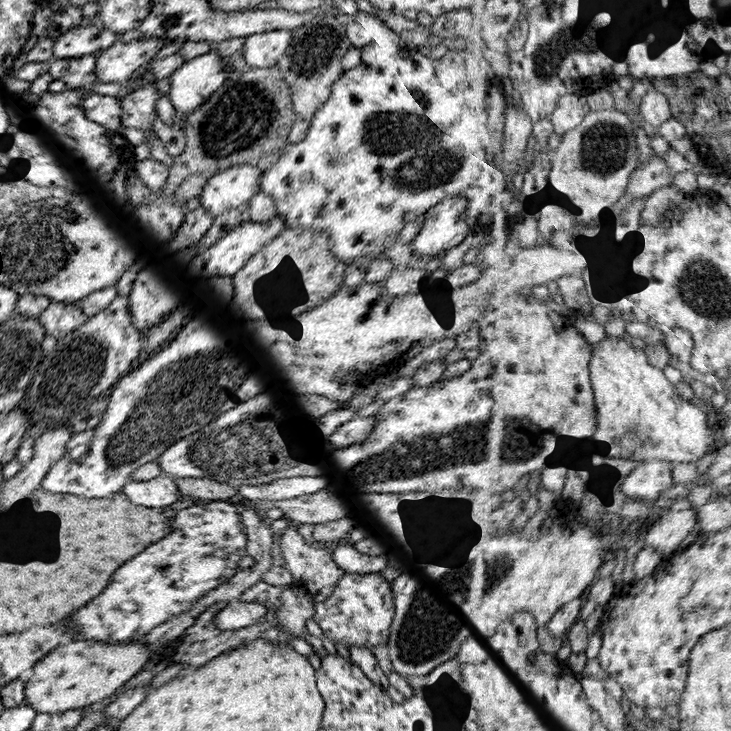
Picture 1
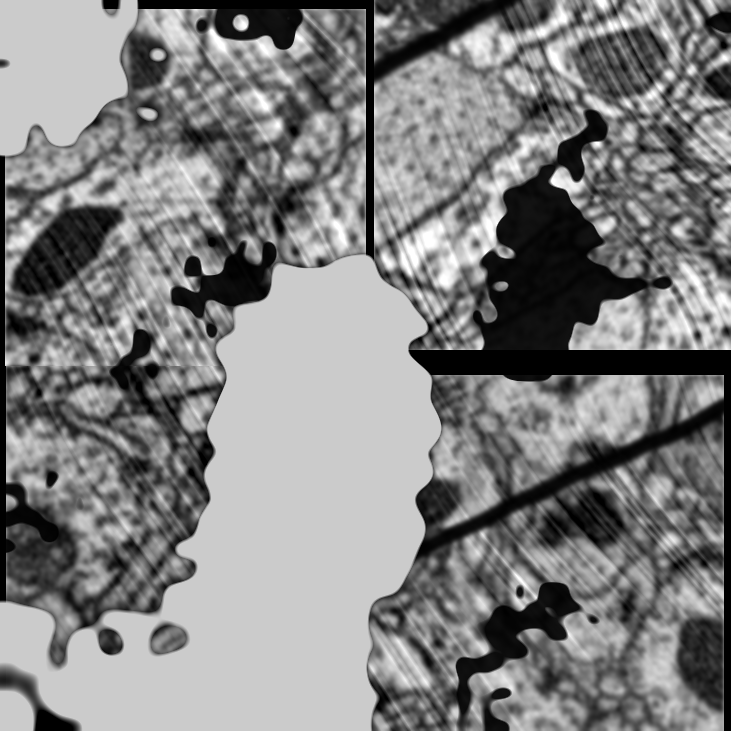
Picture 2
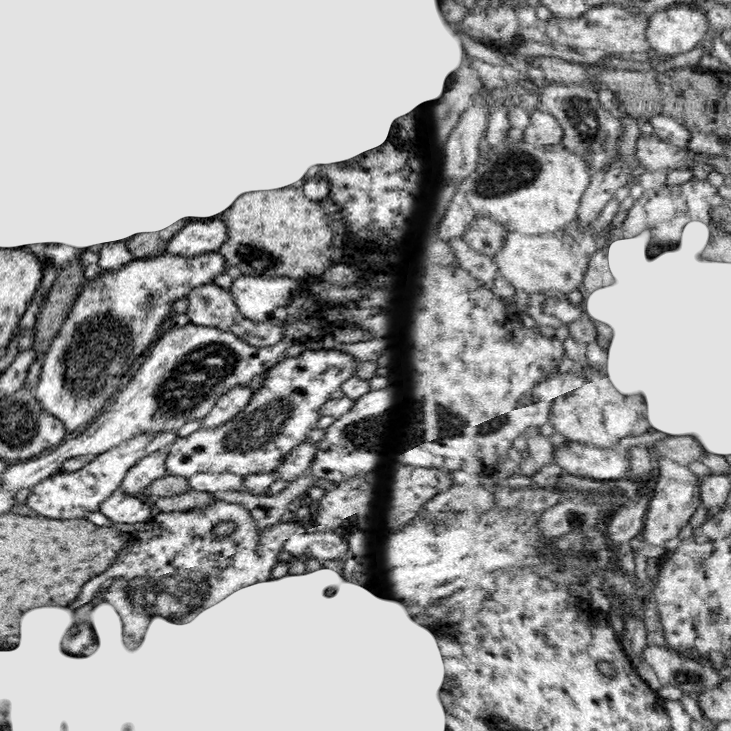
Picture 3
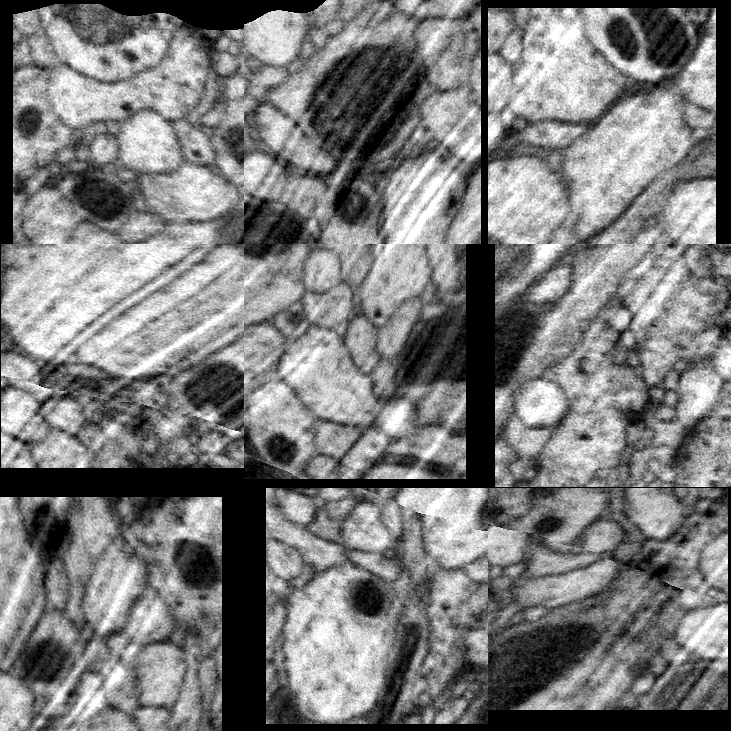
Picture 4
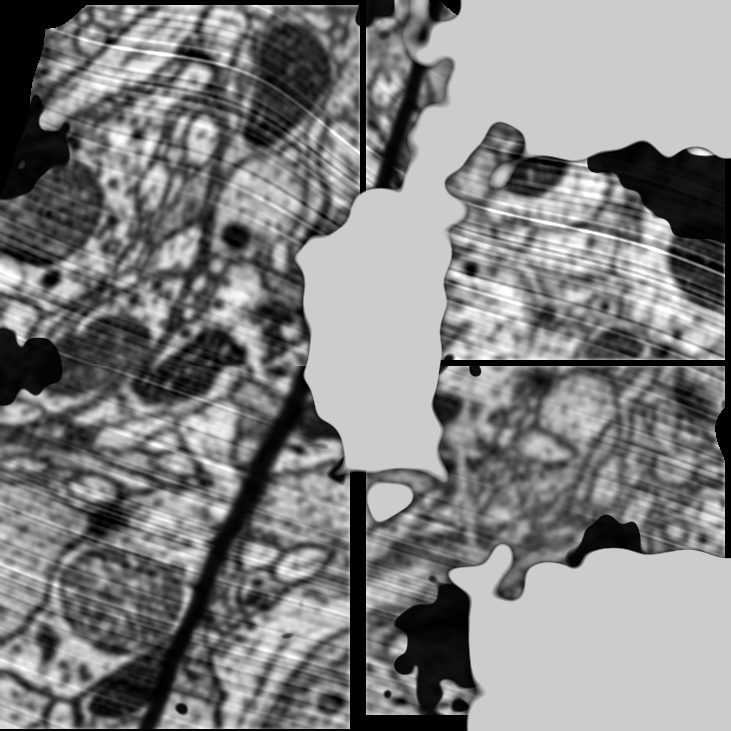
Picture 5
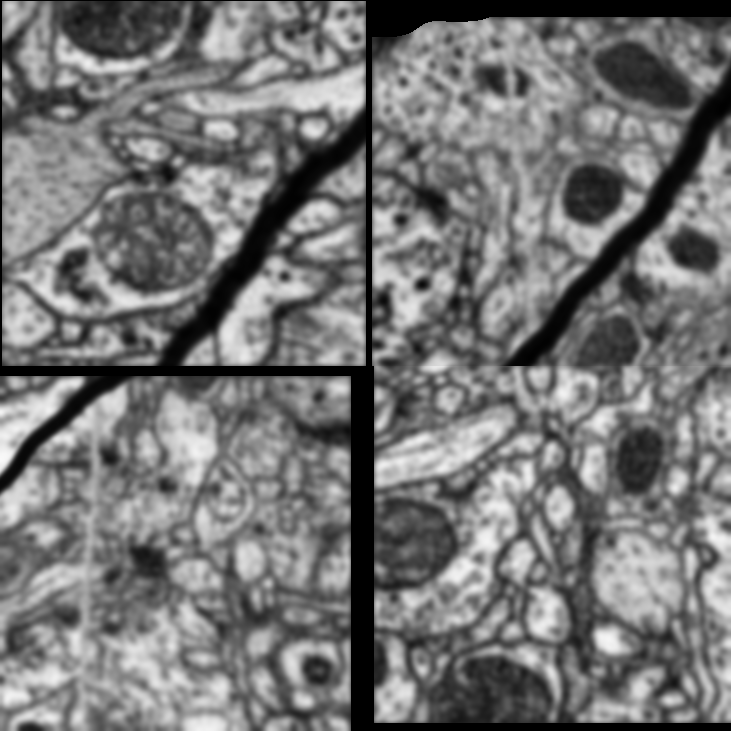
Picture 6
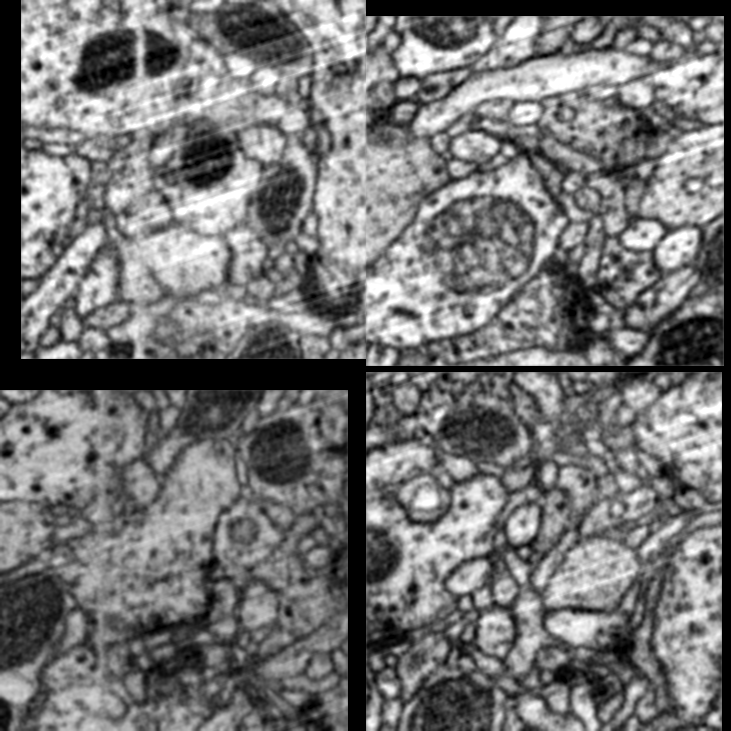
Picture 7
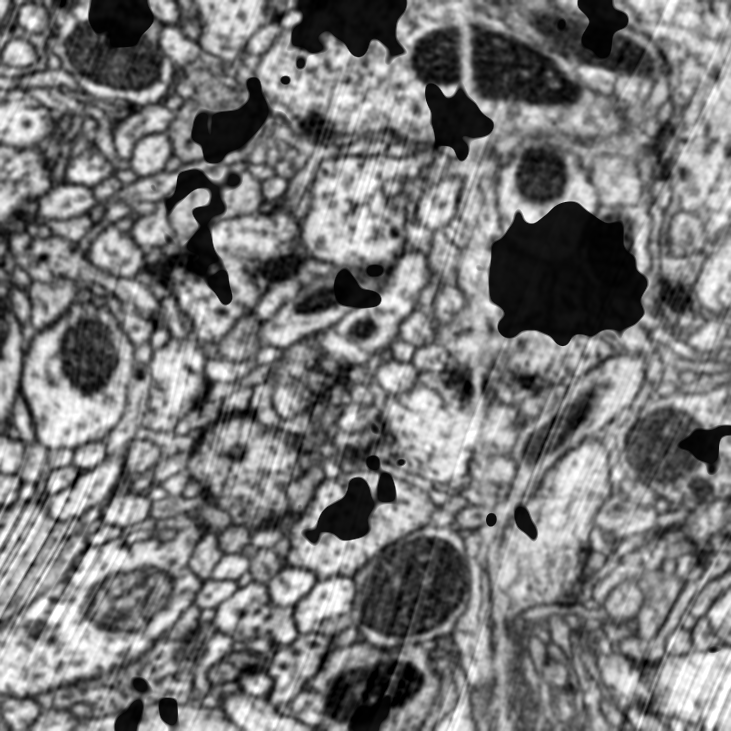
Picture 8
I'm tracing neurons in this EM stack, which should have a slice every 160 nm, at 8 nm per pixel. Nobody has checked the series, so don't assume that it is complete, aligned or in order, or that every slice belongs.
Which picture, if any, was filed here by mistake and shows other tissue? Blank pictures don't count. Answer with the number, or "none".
4

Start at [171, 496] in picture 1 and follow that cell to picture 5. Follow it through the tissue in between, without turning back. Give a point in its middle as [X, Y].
[94, 490]

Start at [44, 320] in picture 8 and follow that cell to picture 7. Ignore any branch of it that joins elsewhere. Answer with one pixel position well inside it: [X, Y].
[427, 655]

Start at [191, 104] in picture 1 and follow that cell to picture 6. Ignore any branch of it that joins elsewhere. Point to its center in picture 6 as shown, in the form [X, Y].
[574, 395]

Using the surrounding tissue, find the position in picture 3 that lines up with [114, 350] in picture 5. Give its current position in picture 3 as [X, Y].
[109, 348]

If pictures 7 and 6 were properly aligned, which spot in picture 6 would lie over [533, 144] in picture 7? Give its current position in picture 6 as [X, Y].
[211, 161]

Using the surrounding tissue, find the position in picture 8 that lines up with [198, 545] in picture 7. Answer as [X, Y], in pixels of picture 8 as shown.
[577, 527]

